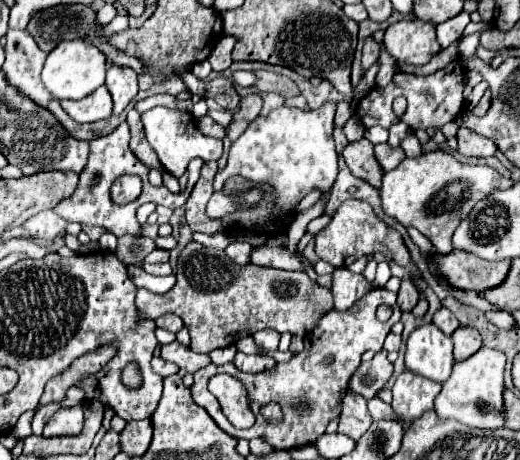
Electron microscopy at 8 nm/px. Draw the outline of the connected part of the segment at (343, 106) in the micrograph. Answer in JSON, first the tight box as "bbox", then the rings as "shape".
{"bbox":[334,101,354,127],"shape":[[[342,101],[342,103],[336,105],[336,119],[334,119],[334,123],[336,123],[338,127],[344,127],[344,123],[346,123],[352,115],[354,115],[354,111],[352,111],[350,103],[348,103],[348,101]]]}

